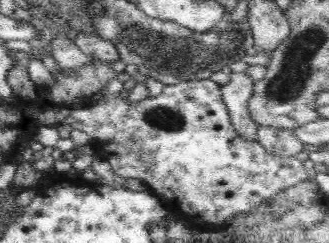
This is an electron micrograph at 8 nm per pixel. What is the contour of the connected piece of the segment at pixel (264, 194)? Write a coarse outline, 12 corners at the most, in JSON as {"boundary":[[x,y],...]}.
{"boundary":[[210,78],[65,122],[203,222],[307,178],[241,137]]}

